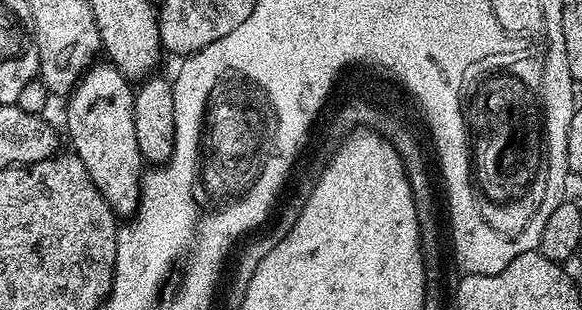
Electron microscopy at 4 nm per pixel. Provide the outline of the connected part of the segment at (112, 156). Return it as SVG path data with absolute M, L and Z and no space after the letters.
M107 61L100 62L89 67L88 72L76 82L76 86L67 96L68 139L72 142L71 150L82 161L82 165L86 165L86 173L90 173L90 181L94 181L94 185L98 185L98 189L102 193L106 205L110 205L113 215L132 217L135 216L140 204L142 172L146 167L144 159L140 156L138 140L134 138L134 109L132 108L134 91L129 80L124 78L117 67Z

